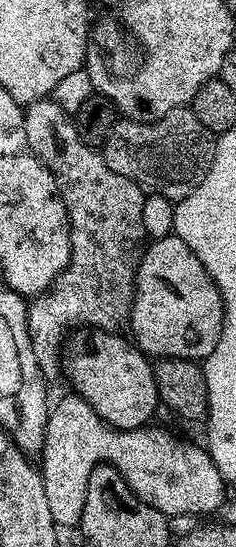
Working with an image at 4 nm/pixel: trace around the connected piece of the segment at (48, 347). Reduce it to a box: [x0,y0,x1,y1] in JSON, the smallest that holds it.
[23,97,146,369]

